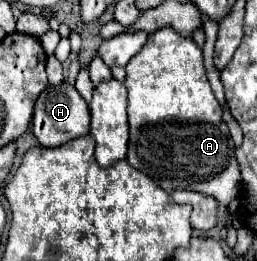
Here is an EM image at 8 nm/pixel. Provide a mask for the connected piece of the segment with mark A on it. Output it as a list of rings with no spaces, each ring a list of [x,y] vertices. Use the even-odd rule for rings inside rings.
[[[161,28],[147,38],[145,48],[125,66],[129,90],[129,152],[127,162],[151,176],[165,192],[193,190],[219,200],[219,192],[241,192],[241,174],[235,160],[235,144],[223,122],[223,110],[209,86],[203,52],[191,36],[179,36],[175,28]]]

